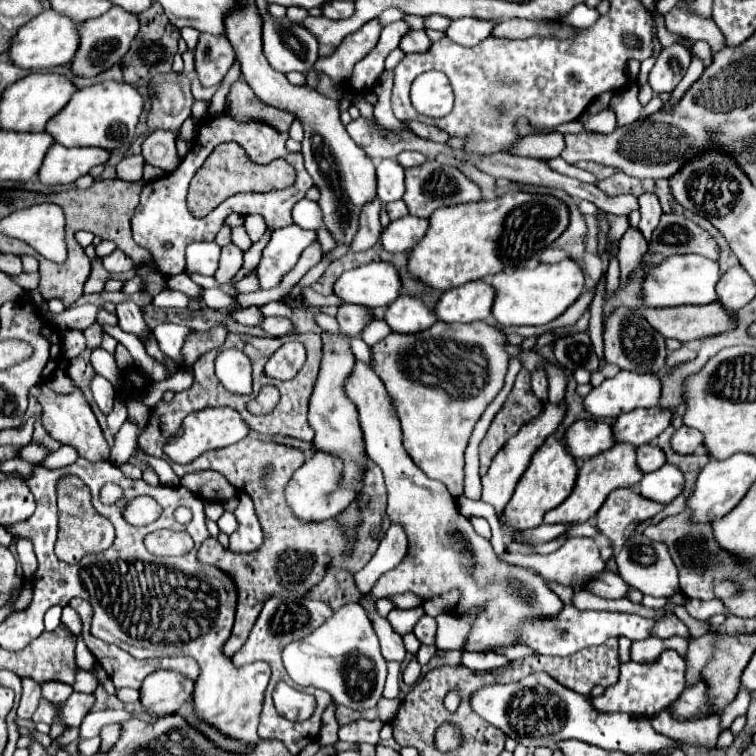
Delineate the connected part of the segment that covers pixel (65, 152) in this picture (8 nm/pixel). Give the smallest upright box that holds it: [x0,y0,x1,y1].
[40,143,110,185]

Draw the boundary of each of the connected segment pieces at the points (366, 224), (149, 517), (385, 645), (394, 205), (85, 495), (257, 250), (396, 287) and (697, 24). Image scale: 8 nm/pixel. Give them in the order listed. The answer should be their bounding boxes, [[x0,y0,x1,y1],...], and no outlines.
[[350,199,382,253],[122,497,160,525],[360,597,406,663],[384,201,408,221],[58,477,114,565],[232,233,270,283],[334,261,402,307],[666,7,724,51]]

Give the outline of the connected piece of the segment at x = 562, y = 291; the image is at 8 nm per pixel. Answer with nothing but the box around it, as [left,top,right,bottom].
[490,257,584,325]

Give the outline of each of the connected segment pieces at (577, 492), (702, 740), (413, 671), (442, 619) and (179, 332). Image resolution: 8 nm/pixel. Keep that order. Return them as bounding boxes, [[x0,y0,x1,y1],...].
[[544,443,644,523],[650,711,720,749],[402,657,421,686],[436,615,472,649],[154,323,190,363]]

